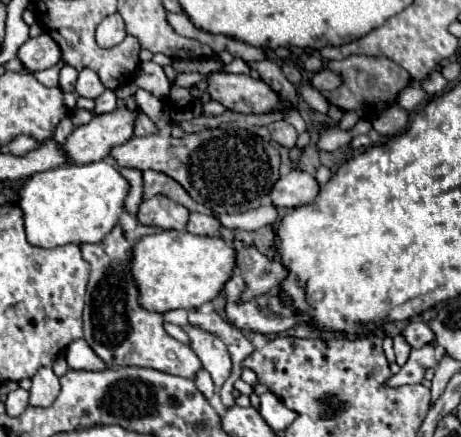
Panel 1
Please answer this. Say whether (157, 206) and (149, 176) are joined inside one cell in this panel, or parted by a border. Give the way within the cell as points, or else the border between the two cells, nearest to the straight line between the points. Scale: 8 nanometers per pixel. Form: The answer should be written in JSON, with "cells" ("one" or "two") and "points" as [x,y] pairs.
{"cells":"two","points":[[143,200],[151,199],[156,195],[165,195],[191,212]]}

